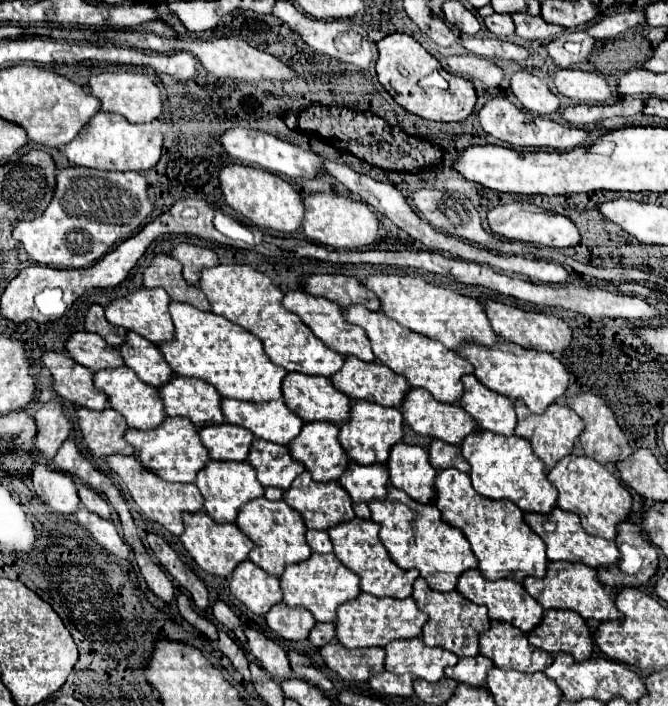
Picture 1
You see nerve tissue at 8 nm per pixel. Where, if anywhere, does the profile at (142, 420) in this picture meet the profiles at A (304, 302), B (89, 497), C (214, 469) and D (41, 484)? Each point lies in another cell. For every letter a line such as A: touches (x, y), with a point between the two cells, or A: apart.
A: apart
B: apart
C: apart
D: apart

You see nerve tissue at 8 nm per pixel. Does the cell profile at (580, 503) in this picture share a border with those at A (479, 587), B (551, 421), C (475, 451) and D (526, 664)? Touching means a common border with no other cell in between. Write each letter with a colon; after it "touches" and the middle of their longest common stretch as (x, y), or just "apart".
A: apart
B: touches (558, 462)
C: touches (553, 486)
D: apart

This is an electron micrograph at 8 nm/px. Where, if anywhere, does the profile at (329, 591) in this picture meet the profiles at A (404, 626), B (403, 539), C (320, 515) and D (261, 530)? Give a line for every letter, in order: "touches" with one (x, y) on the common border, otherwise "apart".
A: touches (342, 604)
B: apart
C: apart
D: touches (295, 563)

